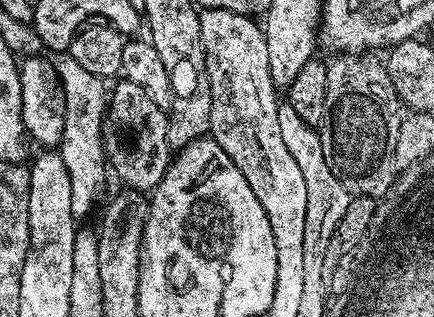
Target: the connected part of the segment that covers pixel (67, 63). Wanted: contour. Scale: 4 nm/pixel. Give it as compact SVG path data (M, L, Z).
M70 52L56 53L53 61L65 92L65 132L63 141L57 147L57 156L65 164L65 172L69 172L69 204L73 216L77 220L83 220L98 204L103 181L107 174L109 176L103 149L103 119L108 107L109 90L104 79L81 68L81 64L73 60Z

